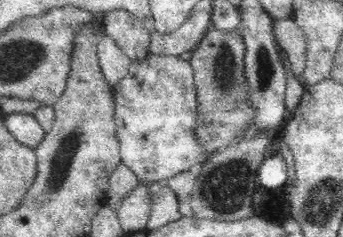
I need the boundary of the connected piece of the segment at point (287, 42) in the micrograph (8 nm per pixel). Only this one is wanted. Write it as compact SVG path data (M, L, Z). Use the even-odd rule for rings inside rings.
M289 17L274 20L273 33L280 49L284 49L289 58L294 77L299 82L303 81L303 72L307 63L306 39L303 30Z

